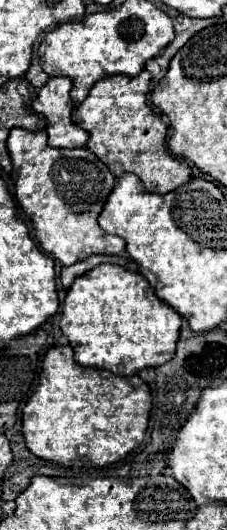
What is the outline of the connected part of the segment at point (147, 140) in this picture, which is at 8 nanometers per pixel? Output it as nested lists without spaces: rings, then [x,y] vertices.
[[[142,71],[136,77],[116,75],[98,81],[90,89],[90,95],[80,105],[76,105],[72,121],[90,133],[86,147],[96,157],[100,157],[116,177],[134,173],[142,179],[150,193],[164,195],[182,183],[188,183],[192,179],[192,169],[186,161],[174,157],[166,149],[168,127],[148,105],[150,81],[152,75],[148,71]]]

